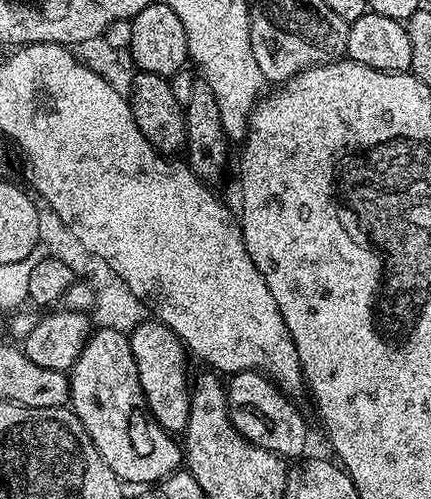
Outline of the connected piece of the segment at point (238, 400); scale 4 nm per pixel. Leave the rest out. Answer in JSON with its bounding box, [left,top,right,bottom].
[226,370,307,460]

